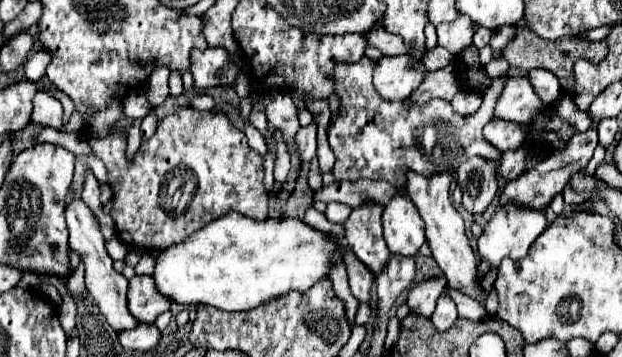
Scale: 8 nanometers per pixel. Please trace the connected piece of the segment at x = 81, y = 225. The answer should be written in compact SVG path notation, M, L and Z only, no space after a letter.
M75 198L75 200L71 200L71 204L67 204L65 218L67 218L67 230L69 230L69 248L73 252L77 252L85 264L85 284L87 284L89 294L97 302L101 314L107 318L111 328L115 328L115 332L137 328L139 320L127 308L127 282L129 280L123 274L115 272L113 260L105 250L105 240L101 236L99 226L93 222L93 214L91 214L89 206L83 200Z

